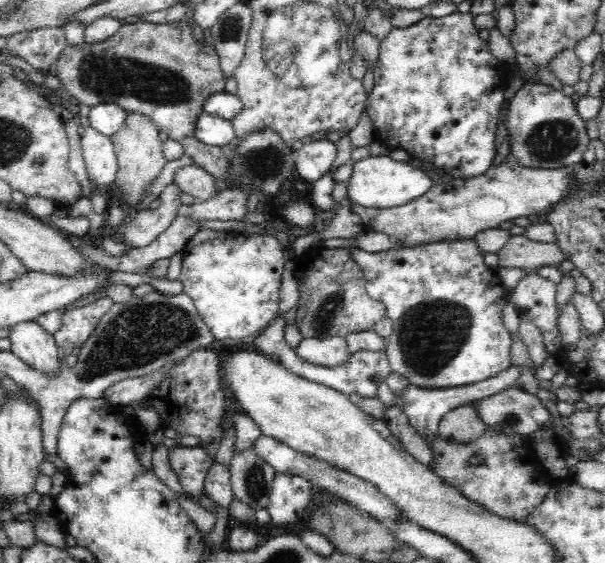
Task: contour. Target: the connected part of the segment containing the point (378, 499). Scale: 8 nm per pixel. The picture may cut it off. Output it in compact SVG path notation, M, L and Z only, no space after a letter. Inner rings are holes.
M260 434L255 440L254 446L251 448L253 453L259 457L259 459L269 463L275 472L285 474L298 474L304 476L312 482L315 486L319 486L325 491L329 491L334 494L336 498L341 498L349 502L357 510L365 510L369 512L373 519L388 524L398 525L406 520L406 516L402 514L402 510L399 510L394 502L387 498L374 484L351 474L350 472L337 469L329 463L316 459L315 457L307 454L302 454L291 449L289 446L280 442L276 438L271 436L265 436Z

